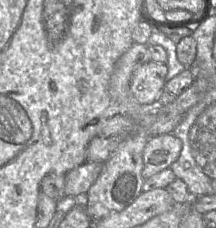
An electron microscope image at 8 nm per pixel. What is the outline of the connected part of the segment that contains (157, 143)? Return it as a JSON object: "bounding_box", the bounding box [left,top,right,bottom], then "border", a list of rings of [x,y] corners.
{"bounding_box":[143,133,182,180],"border":[[[173,133],[150,137],[143,151],[144,180],[170,167],[179,158],[181,150],[182,142]]]}

